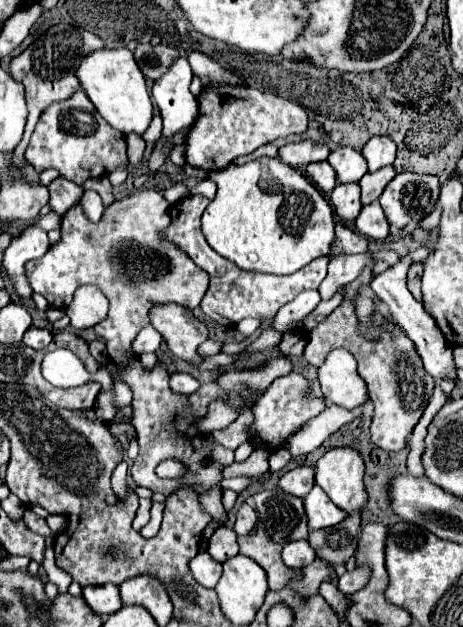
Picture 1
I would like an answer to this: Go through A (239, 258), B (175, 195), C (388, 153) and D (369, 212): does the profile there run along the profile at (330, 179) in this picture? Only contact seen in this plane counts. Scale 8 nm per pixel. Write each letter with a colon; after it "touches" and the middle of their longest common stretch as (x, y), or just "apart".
A: touches (314, 184)
B: apart
C: apart
D: apart

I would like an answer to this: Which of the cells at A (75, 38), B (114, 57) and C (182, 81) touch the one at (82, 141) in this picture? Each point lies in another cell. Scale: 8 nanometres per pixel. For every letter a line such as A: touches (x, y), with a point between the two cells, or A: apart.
A: touches (40, 116)
B: touches (100, 113)
C: apart

